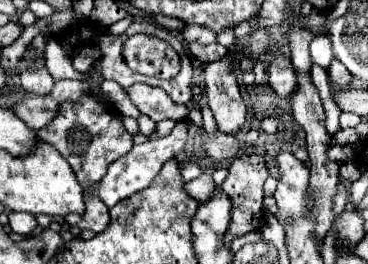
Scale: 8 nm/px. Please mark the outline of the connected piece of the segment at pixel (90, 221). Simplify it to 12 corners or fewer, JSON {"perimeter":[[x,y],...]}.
{"perimeter":[[85,199],[83,215],[67,215],[71,227],[101,233],[109,225],[109,209]]}

